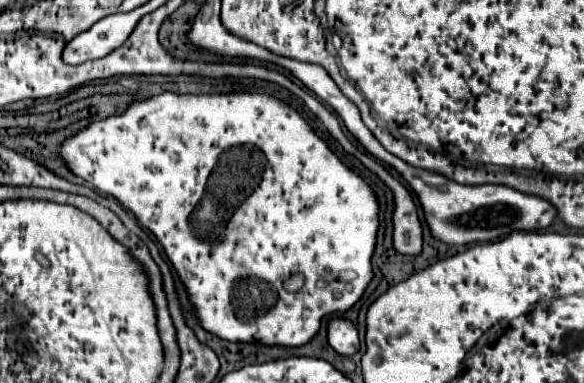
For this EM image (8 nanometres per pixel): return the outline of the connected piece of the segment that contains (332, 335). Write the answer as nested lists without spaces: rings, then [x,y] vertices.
[[[331,319],[327,323],[327,341],[341,355],[353,355],[359,351],[357,329],[347,319]]]

